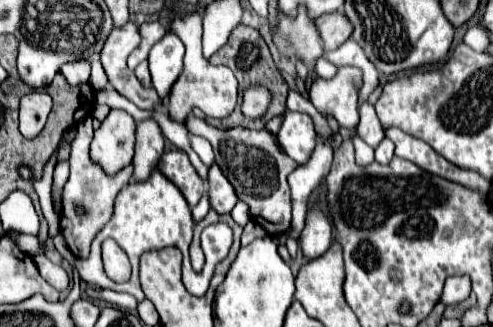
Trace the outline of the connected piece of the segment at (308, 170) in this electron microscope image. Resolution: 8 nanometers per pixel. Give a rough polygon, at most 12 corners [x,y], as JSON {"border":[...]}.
{"border":[[316,136],[310,162],[298,166],[288,184],[292,190],[292,226],[298,240],[310,192],[328,174],[332,146]]}

